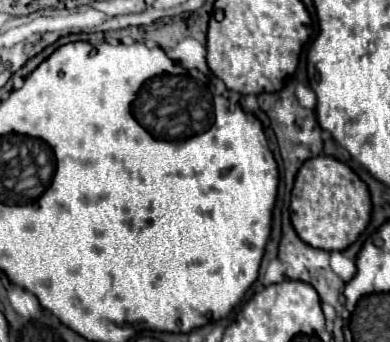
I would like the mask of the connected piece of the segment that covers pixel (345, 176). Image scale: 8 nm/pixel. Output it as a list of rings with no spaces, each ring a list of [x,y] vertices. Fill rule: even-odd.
[[[316,156],[298,170],[290,198],[290,220],[306,244],[328,252],[346,250],[364,232],[370,212],[372,202],[366,184],[336,158]]]

